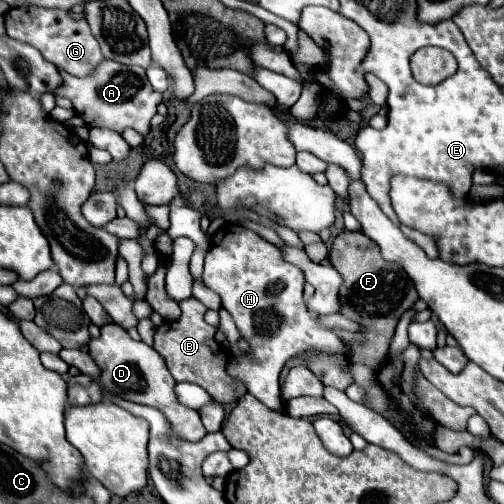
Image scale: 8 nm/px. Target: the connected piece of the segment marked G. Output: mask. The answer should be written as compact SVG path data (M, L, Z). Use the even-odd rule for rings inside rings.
M20 6L12 8L4 14L6 32L10 38L16 38L20 42L28 42L40 54L44 54L46 60L54 62L64 72L84 78L96 70L96 66L104 60L100 46L96 38L90 34L90 26L84 18L72 18L66 10L54 10L54 8L40 8L40 6Z

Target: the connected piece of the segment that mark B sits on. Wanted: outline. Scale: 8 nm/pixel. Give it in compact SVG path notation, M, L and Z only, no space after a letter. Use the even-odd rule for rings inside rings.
M196 300L182 302L182 314L178 320L166 320L156 328L152 348L164 358L168 370L176 378L176 382L192 382L202 386L214 400L220 404L234 404L246 394L246 386L242 380L232 378L228 374L228 350L216 344L214 332L216 328L204 322L206 306Z

